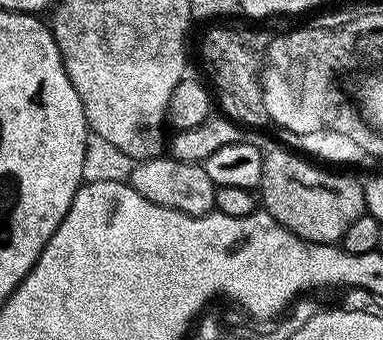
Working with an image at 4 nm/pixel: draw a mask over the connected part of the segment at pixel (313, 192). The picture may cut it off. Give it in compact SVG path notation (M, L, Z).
M287 148L276 149L264 150L262 180L258 187L262 209L274 216L282 228L294 232L294 236L302 240L339 243L346 228L366 213L363 185L348 174L335 174L335 169L309 160L303 153Z

